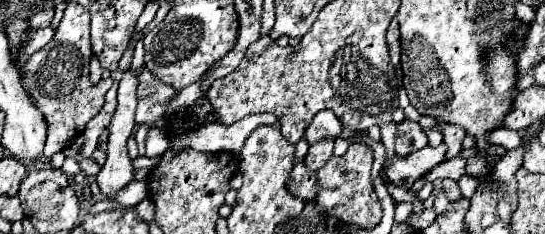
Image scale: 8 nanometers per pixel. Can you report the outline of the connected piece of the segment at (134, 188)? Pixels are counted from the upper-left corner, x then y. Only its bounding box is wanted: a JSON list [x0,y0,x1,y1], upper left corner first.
[114,181,148,205]

